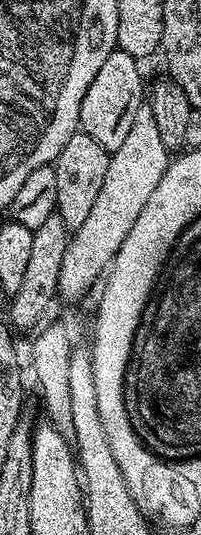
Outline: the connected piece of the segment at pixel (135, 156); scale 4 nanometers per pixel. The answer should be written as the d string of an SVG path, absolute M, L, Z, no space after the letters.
M143 105L139 113L135 113L135 121L123 145L119 145L119 149L112 151L109 156L107 177L103 177L103 186L99 189L99 198L95 200L91 214L83 225L79 225L70 238L67 253L63 253L57 286L57 294L62 300L65 298L69 303L77 303L88 293L89 287L98 286L99 280L108 272L113 258L119 253L127 233L131 233L131 225L135 225L139 213L143 213L143 205L147 205L151 193L155 193L159 181L163 181L163 173L170 162L171 152L159 137L155 113L152 107Z

